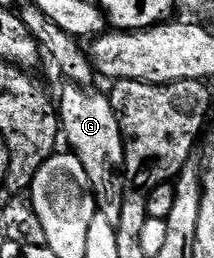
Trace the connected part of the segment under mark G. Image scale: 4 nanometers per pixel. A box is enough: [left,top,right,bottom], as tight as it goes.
[60,83,127,221]

